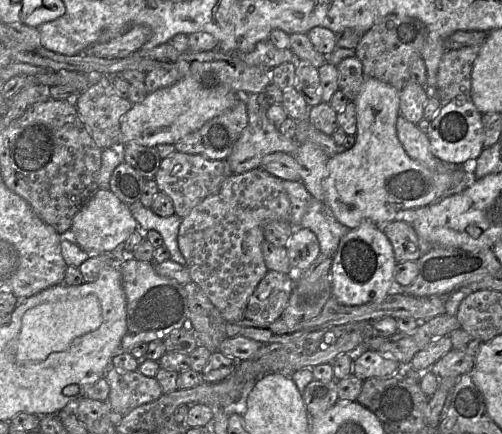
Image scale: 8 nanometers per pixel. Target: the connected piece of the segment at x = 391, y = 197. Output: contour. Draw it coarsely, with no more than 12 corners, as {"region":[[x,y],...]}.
{"region":[[365,77],[324,202],[350,230],[441,200],[398,139],[400,90]]}

